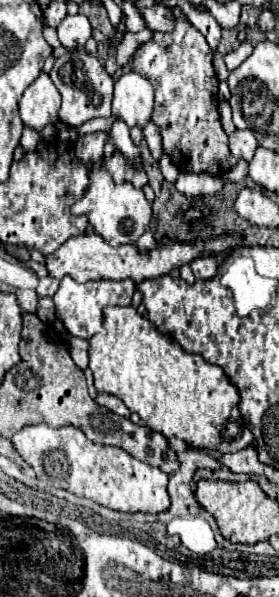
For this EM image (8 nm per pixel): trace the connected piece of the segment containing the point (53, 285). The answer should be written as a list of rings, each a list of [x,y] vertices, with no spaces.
[[[46,276],[46,278],[40,278],[40,284],[36,288],[38,292],[38,298],[44,298],[44,296],[54,296],[56,290],[58,290],[58,280],[52,278],[52,276]]]

